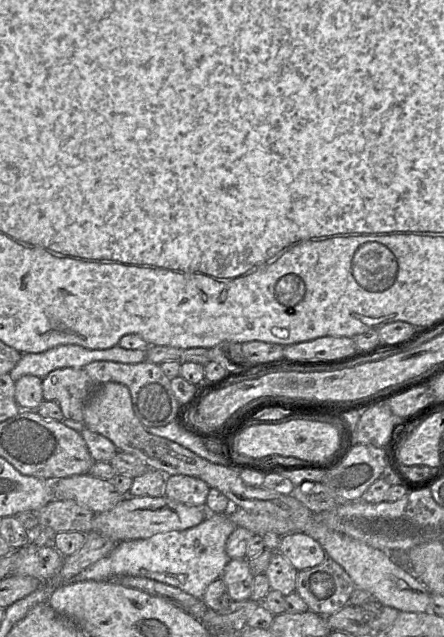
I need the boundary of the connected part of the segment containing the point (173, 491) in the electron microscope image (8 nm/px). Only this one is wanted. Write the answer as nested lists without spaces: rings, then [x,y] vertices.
[[[188,475],[167,476],[165,496],[190,505],[205,506],[210,487],[203,480]]]

